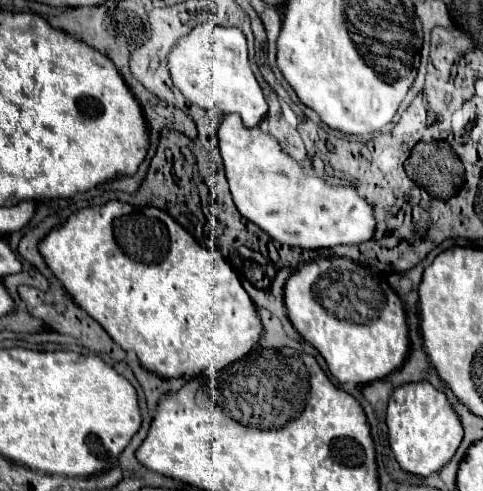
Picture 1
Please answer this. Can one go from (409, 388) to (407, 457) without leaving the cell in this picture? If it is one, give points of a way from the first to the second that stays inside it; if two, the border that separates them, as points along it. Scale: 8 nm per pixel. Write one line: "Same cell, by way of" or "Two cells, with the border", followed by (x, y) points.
Same cell, by way of (416, 434), (402, 448)

